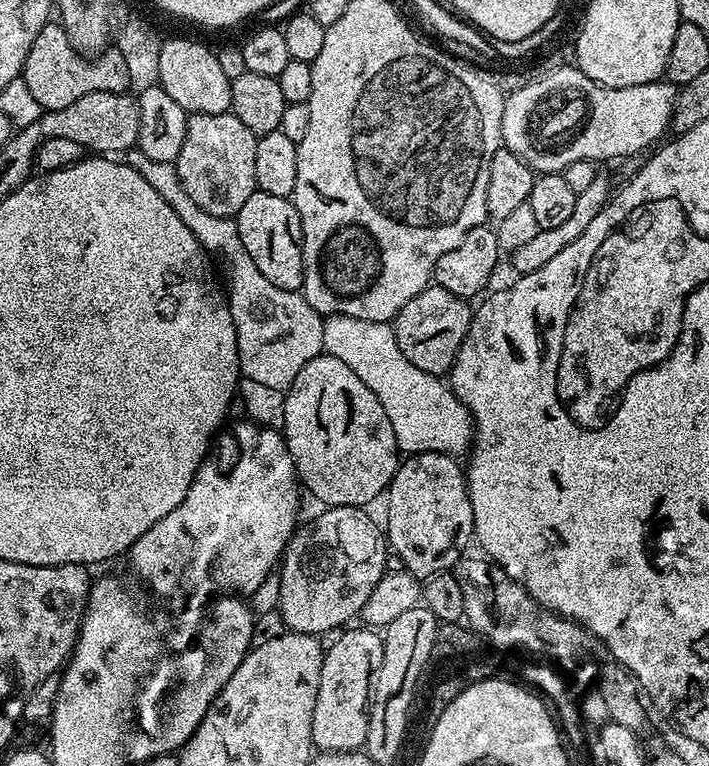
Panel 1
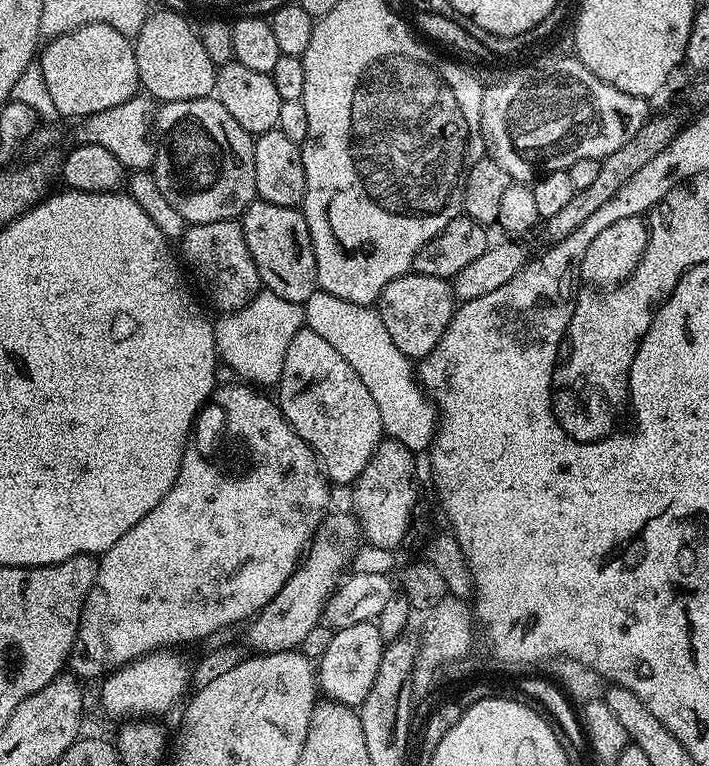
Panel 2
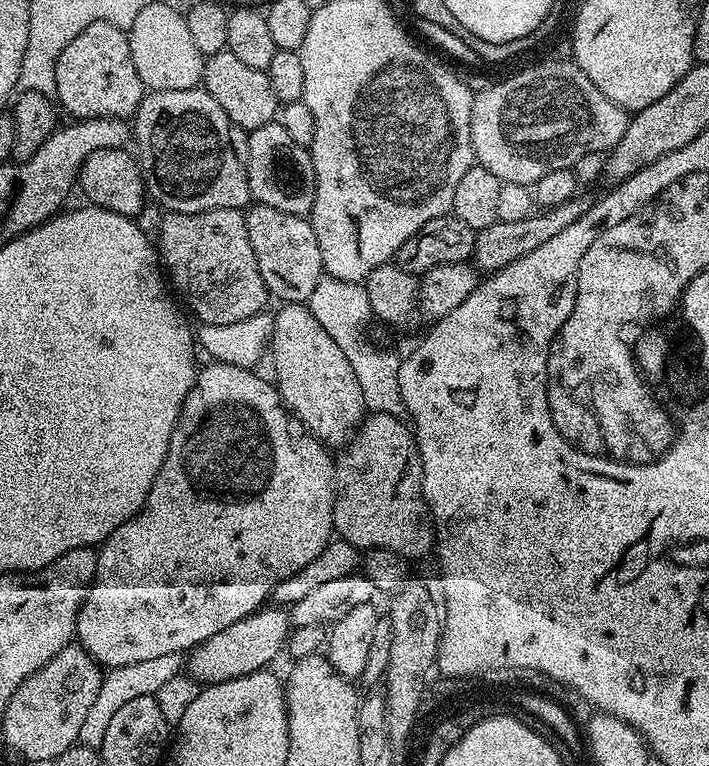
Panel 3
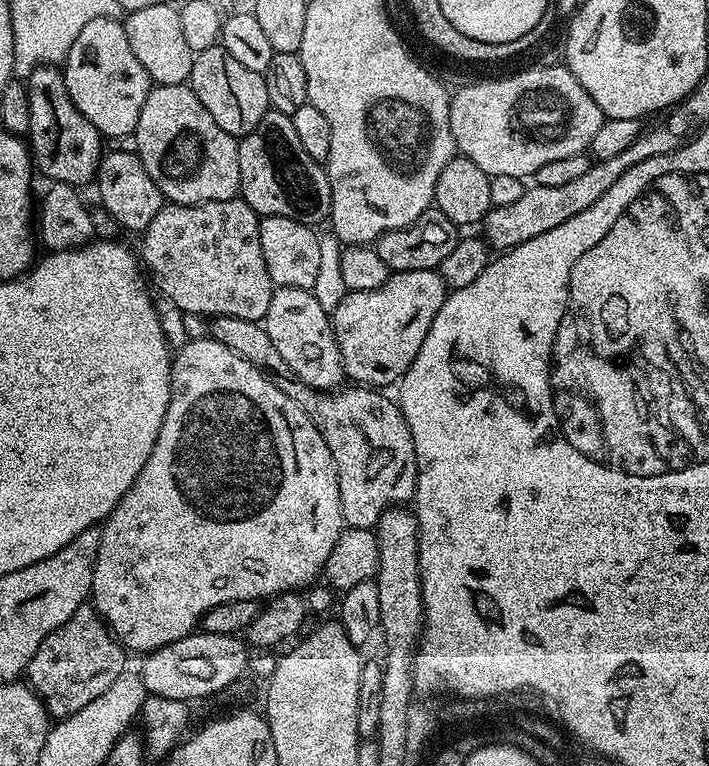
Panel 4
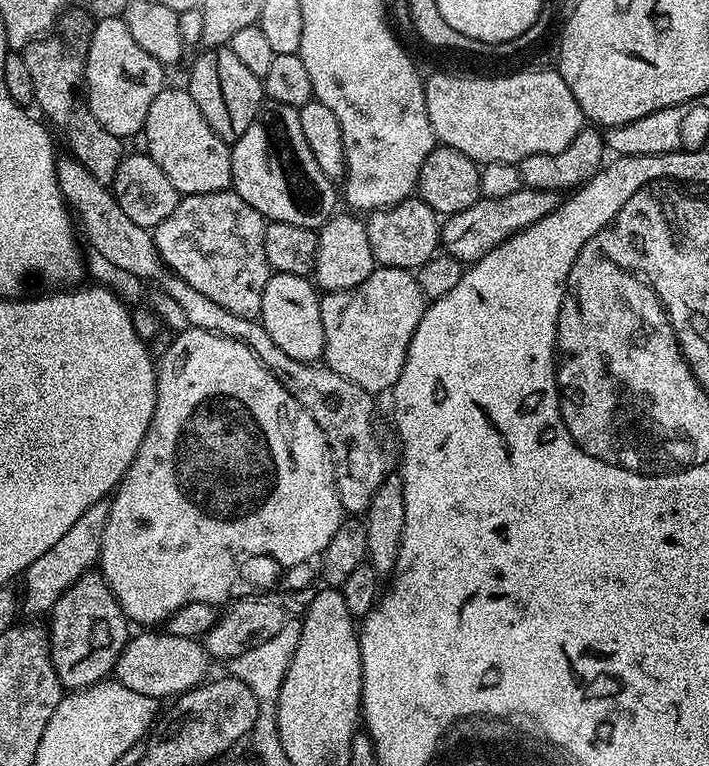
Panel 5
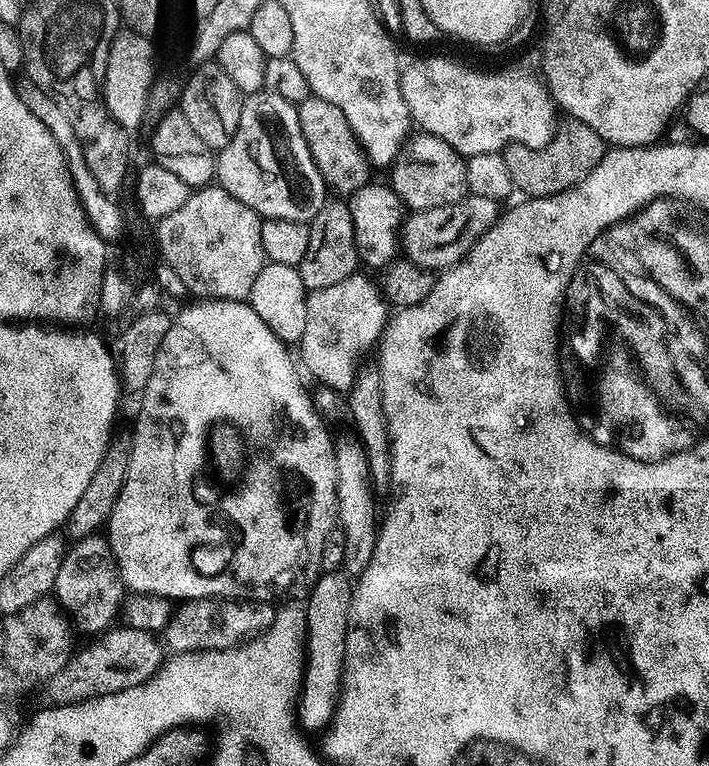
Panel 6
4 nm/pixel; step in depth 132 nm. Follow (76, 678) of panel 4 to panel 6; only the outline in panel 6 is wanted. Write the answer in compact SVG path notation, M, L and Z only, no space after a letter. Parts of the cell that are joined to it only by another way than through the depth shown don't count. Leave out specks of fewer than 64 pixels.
M107 535L81 536L75 543L73 548L71 545L65 551L54 596L79 631L81 628L84 632L99 634L113 627L120 615L121 602L126 595L124 579L120 576L112 541Z

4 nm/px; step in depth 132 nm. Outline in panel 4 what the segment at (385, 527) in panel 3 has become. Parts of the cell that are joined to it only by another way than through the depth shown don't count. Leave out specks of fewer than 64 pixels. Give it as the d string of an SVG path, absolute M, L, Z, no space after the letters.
M217 316L210 324L211 339L230 346L234 354L246 358L266 374L286 398L294 401L314 422L334 458L338 474L340 505L345 525L375 529L386 508L404 506L416 494L416 455L410 426L399 403L383 391L367 386L341 386L335 390L311 388L286 365L263 325L246 318Z

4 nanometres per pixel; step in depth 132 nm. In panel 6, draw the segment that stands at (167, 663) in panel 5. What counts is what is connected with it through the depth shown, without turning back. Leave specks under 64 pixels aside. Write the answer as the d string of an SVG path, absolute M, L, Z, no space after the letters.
M113 626L99 633L93 640L96 641L86 645L81 652L79 649L66 662L66 666L62 666L62 670L58 670L58 674L54 674L48 681L46 691L52 695L53 705L81 704L106 694L118 694L146 682L160 669L162 644L153 633Z

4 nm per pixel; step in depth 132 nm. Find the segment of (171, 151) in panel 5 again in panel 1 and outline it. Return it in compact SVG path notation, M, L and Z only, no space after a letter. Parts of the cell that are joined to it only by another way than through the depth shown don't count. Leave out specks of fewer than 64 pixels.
M231 111L222 114L193 112L186 122L186 138L178 150L176 173L186 194L206 210L206 214L235 218L246 198L257 191L254 174L254 150L258 137Z

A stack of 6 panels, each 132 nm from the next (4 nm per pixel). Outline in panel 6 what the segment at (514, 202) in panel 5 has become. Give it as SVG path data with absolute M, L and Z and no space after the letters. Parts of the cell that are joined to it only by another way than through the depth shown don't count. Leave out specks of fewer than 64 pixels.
M467 195L464 199L454 202L450 206L434 206L430 210L409 211L404 217L403 225L399 233L399 247L402 249L403 259L409 260L420 268L429 270L443 270L452 268L466 255L478 242L482 234L486 234L488 227L494 223L498 215L497 201L490 198L478 198Z

